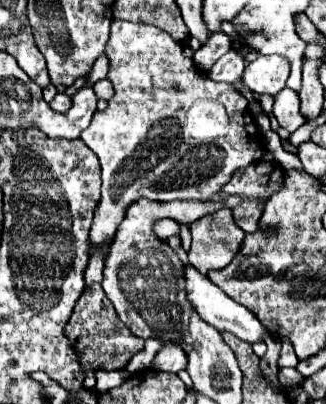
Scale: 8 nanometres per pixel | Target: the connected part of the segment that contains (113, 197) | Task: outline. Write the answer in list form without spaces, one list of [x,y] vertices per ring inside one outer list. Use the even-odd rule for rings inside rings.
[[[115,19],[105,55],[109,59],[107,79],[113,83],[115,95],[107,109],[95,113],[91,125],[81,133],[81,141],[97,155],[101,167],[103,185],[89,229],[89,257],[101,253],[103,259],[109,255],[119,223],[135,201],[213,197],[229,181],[233,171],[259,161],[265,153],[261,131],[249,113],[247,101],[229,83],[215,83],[205,73],[197,71],[193,61],[183,57],[183,45],[173,41],[165,31],[145,23]]]

